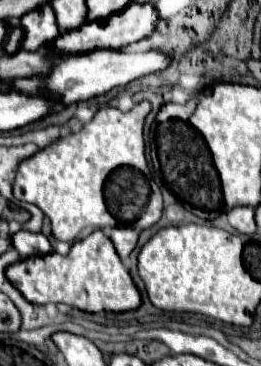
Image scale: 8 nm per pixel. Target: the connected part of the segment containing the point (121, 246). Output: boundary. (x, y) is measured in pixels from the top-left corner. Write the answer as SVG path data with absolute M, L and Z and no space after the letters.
M125 227L111 229L111 241L121 259L129 257L129 253L133 251L133 247L137 243L137 237L139 237L139 231L135 231L135 229L125 229Z

